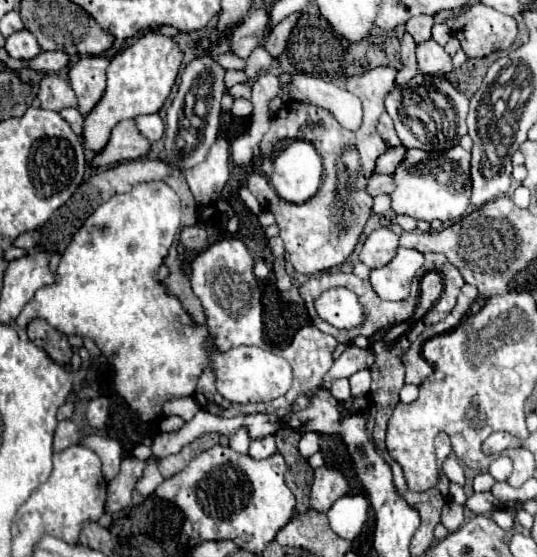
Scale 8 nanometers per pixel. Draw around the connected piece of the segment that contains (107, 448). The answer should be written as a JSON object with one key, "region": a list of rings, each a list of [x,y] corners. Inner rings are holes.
{"region":[[[87,435],[81,439],[81,443],[97,453],[97,457],[103,463],[103,475],[105,477],[111,479],[117,475],[121,459],[123,459],[123,449],[121,449],[119,441],[109,439],[109,437],[101,437],[101,435]]]}

